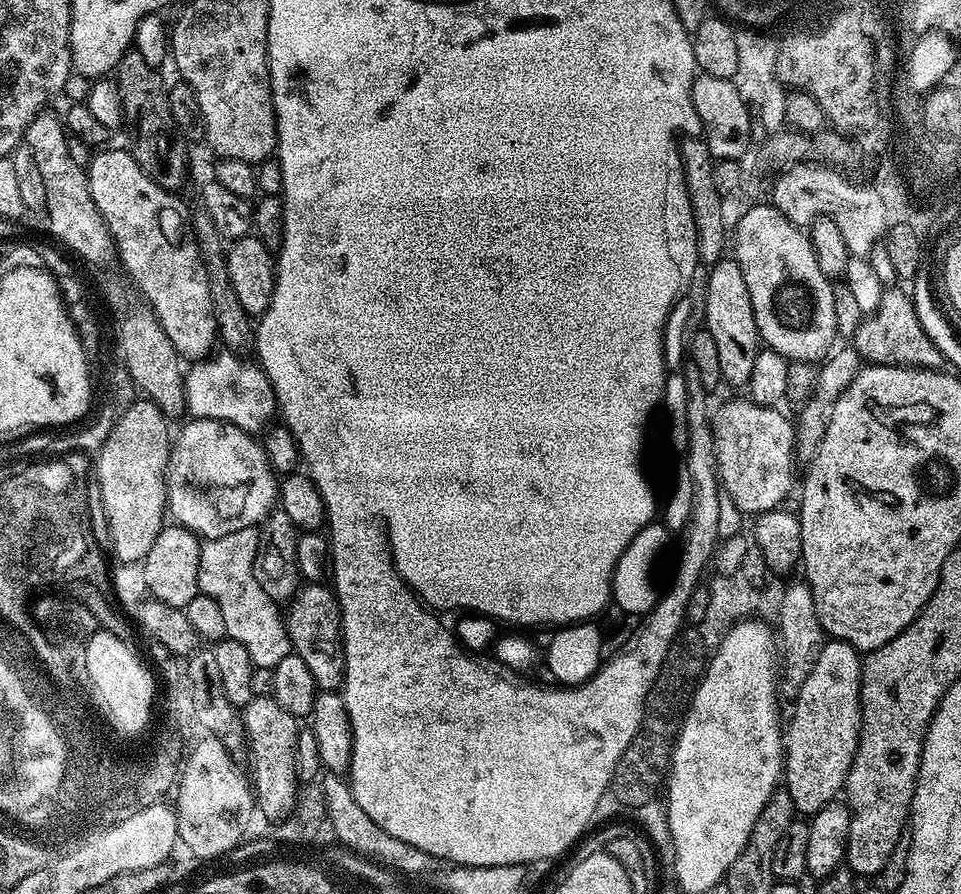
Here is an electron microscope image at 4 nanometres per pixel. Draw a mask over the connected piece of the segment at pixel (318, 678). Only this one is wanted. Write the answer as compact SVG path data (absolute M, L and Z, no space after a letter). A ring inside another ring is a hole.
M308 582L297 591L291 600L287 601L288 613L283 613L283 625L287 628L291 651L306 662L310 674L314 674L314 682L320 692L334 692L344 682L344 646L340 631L340 604L336 601L336 593L331 587L323 588L320 582Z

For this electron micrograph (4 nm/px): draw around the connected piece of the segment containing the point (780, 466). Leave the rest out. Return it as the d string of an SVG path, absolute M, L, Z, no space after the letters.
M751 399L732 400L714 420L714 439L716 441L716 474L723 491L744 512L759 514L779 509L792 488L792 468L796 454L796 430L791 419L787 420L779 407L764 408L753 404Z

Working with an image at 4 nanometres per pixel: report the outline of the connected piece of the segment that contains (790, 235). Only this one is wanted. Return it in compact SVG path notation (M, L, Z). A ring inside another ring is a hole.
M764 202L749 207L734 231L734 244L735 240L734 258L740 263L742 278L746 278L746 290L750 290L761 341L789 361L819 361L837 339L834 284L818 270L818 258L814 258L807 235L771 203Z

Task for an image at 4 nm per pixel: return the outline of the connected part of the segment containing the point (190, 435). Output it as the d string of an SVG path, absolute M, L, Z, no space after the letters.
M192 418L188 422L170 448L167 515L171 519L173 516L179 527L188 528L204 540L221 539L243 527L255 528L263 524L278 504L278 476L264 453L261 441L226 421Z

